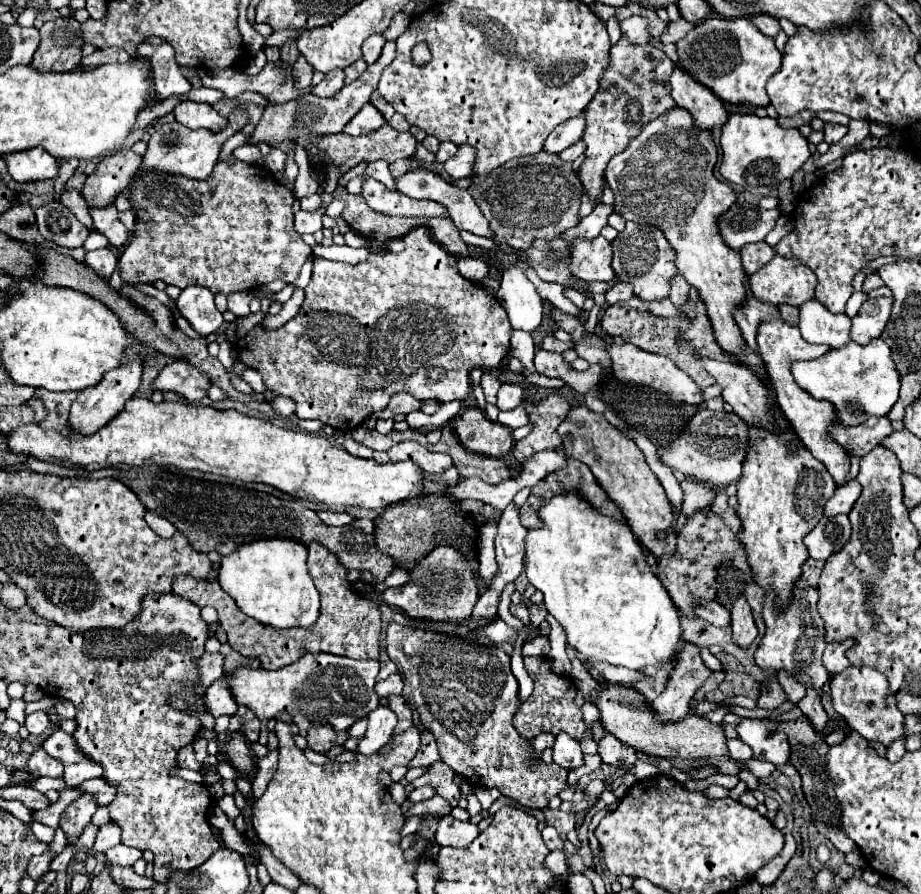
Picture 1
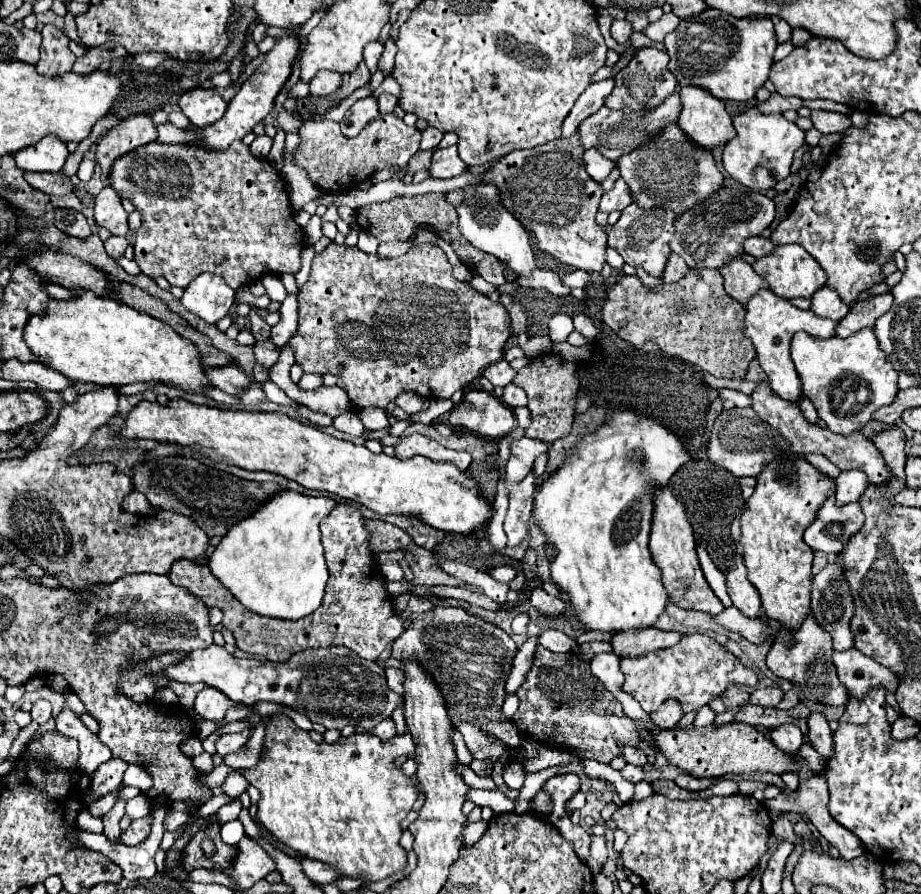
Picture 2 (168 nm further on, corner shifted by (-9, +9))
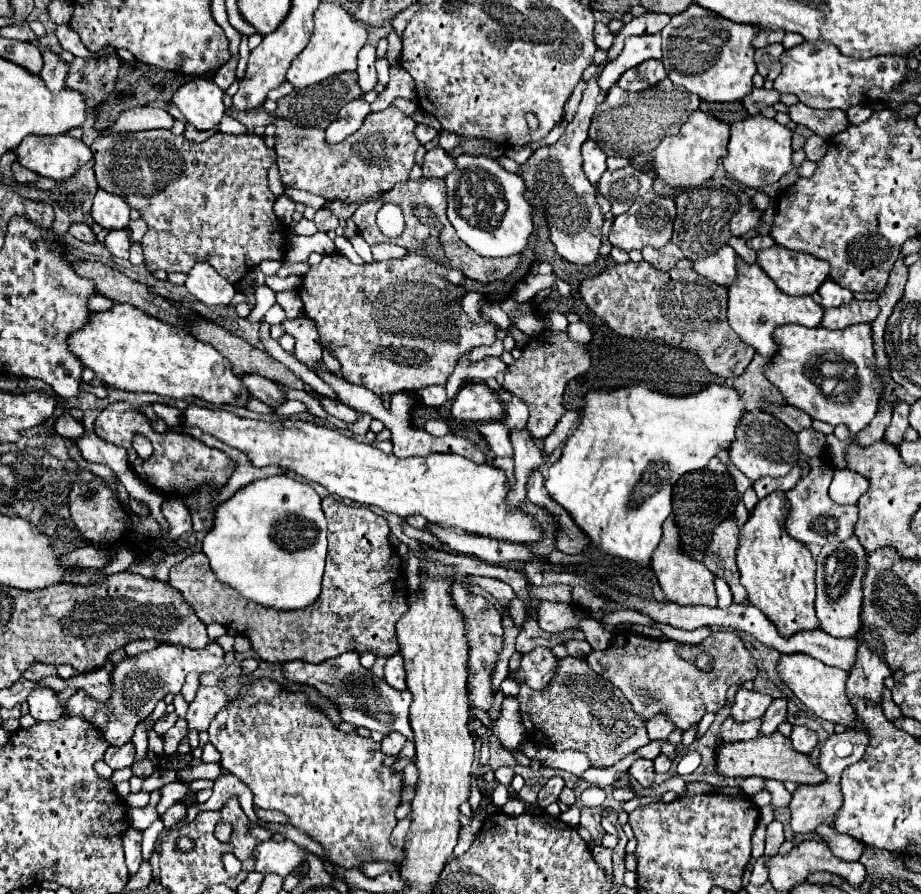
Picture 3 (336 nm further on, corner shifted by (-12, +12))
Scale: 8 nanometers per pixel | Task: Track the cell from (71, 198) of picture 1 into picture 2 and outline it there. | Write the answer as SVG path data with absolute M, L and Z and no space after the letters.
M57 171L57 173L25 173L25 179L29 185L33 185L35 189L39 189L47 195L67 195L75 189L71 179L63 171Z

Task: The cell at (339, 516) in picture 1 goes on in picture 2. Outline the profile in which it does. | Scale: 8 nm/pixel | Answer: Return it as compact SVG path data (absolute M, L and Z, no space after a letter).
M283 491L271 497L259 511L229 529L215 553L209 557L209 569L249 611L277 619L301 619L311 615L321 605L327 583L327 565L319 541L319 523L333 511L335 505L337 501L327 495L309 497L295 491Z

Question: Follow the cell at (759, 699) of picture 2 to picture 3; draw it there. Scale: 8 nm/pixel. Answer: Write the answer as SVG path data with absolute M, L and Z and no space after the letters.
M740 686L736 692L736 702L730 710L730 718L734 722L748 722L754 718L762 718L770 702L772 702L770 696L764 696L760 692L750 692Z

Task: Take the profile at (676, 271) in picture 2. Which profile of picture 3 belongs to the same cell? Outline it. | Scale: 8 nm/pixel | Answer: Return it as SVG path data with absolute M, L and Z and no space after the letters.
M668 242L664 248L642 248L640 252L648 264L652 264L654 268L658 268L662 272L668 272L678 260L684 258L680 248L672 242Z

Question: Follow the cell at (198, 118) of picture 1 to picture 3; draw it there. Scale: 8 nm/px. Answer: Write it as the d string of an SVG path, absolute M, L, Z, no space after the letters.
M194 78L174 92L172 102L198 130L212 130L224 116L222 96L224 92L212 80Z

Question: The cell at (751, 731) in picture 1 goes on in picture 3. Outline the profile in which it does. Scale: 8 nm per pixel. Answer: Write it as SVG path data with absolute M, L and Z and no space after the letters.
M794 726L790 740L792 740L792 746L794 746L798 752L808 754L808 752L812 752L812 750L816 748L816 744L818 744L818 734L812 732L812 730L808 730L806 726Z

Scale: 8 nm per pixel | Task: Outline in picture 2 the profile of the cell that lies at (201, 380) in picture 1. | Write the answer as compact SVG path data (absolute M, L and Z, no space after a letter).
M229 365L229 367L207 367L205 369L205 377L209 379L209 383L213 387L219 387L221 391L225 391L229 395L239 395L245 387L251 385L247 375L241 369L237 369L235 365Z

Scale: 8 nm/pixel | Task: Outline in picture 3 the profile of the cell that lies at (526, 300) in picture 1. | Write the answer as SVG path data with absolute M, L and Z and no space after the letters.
M460 154L454 158L456 168L444 178L446 190L448 190L448 220L452 222L456 234L462 242L466 242L476 254L480 256L512 256L520 254L528 242L528 236L532 234L532 206L528 206L528 200L524 198L526 184L518 174L512 174L504 170L498 160L480 156L480 154Z

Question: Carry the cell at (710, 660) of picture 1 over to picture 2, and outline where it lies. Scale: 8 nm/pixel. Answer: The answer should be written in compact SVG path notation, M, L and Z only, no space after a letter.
M655 627L641 629L641 631L629 631L629 633L617 633L611 637L613 653L623 657L641 657L643 653L671 647L673 643L681 641L681 633L677 631L661 631Z

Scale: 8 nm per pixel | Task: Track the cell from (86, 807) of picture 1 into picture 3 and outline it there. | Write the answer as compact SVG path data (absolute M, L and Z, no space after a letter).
M128 742L124 746L108 746L108 750L104 754L104 762L112 770L120 770L120 768L132 766L132 762L134 762L134 744Z

